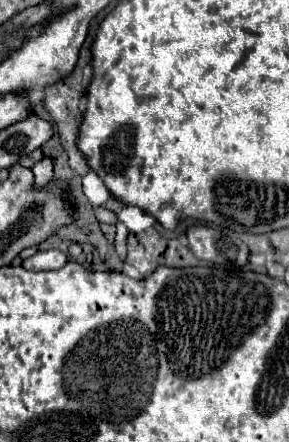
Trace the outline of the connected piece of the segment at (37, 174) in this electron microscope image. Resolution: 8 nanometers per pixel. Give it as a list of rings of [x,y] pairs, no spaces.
[[[42,158],[34,168],[34,186],[44,188],[52,178],[52,158]]]

